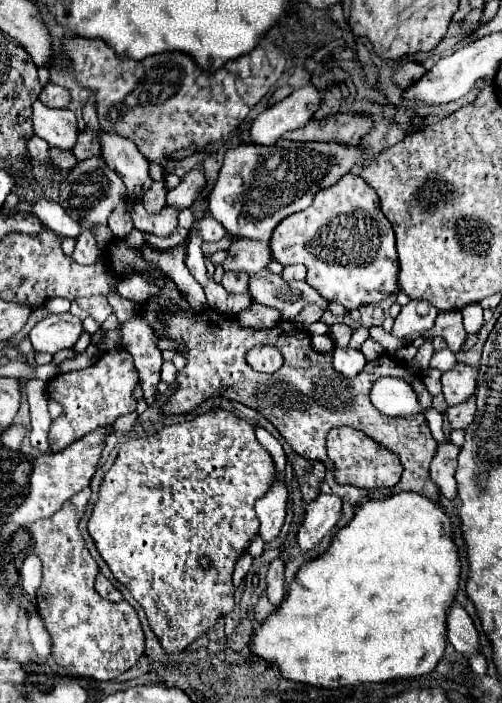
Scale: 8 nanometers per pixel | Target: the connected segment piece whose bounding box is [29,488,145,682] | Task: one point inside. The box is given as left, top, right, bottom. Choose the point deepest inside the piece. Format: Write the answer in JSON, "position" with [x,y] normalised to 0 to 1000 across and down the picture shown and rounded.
{"position":[185,906]}

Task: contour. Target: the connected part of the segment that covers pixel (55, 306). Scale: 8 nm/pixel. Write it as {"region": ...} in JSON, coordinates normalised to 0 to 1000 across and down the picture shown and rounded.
{"region":[[[102,424],[98,430],[90,430],[90,441],[98,444],[98,447],[122,447],[122,444],[137,444],[137,427],[129,427],[129,424]]]}

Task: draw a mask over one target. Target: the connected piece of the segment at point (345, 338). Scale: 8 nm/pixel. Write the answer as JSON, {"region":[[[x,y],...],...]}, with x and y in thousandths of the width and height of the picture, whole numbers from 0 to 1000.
{"region":[[[665,461],[655,467],[655,475],[673,495],[695,489],[703,472],[705,469],[689,461]]]}

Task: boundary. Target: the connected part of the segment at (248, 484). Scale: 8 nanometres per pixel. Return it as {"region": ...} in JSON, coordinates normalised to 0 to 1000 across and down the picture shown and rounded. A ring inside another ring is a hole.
{"region":[[[444,580],[416,583],[416,586],[400,589],[400,592],[388,592],[384,597],[333,606],[333,609],[317,612],[313,617],[297,620],[297,623],[257,626],[257,629],[249,629],[241,634],[221,669],[209,674],[209,680],[201,686],[197,708],[189,714],[185,734],[177,740],[177,757],[181,757],[185,768],[189,768],[189,777],[193,777],[197,788],[217,802],[225,819],[237,828],[245,828],[257,836],[257,842],[265,845],[265,851],[285,862],[285,868],[293,873],[293,882],[297,882],[297,890],[309,899],[309,905],[317,908],[317,913],[321,913],[321,919],[325,919],[325,925],[333,930],[369,925],[380,913],[388,913],[392,908],[412,902],[412,896],[436,882],[436,876],[448,876],[448,873],[456,873],[468,865],[460,819],[464,819],[472,797],[480,794],[480,788],[492,785],[492,777],[500,774],[500,768],[512,762],[512,754],[516,754],[516,743],[512,743],[504,717],[508,717],[508,711],[516,711],[520,706],[528,706],[540,697],[540,688],[548,686],[548,680],[552,680],[552,669],[548,669],[548,660],[544,660],[544,651],[512,629],[504,606],[496,600],[472,595],[468,589],[444,583]],[[400,794],[416,797],[416,808],[400,808],[400,799],[396,799]]]}

